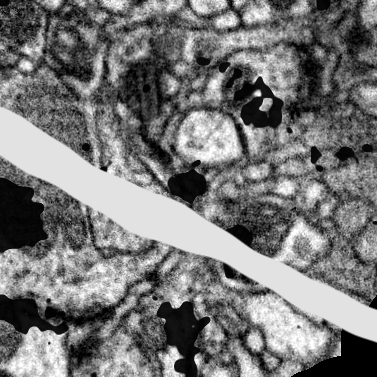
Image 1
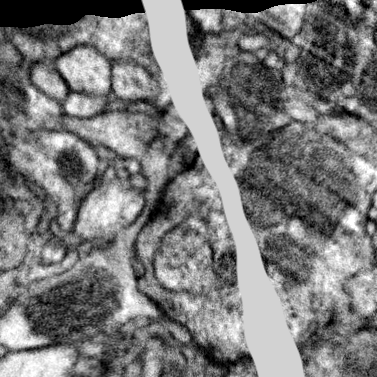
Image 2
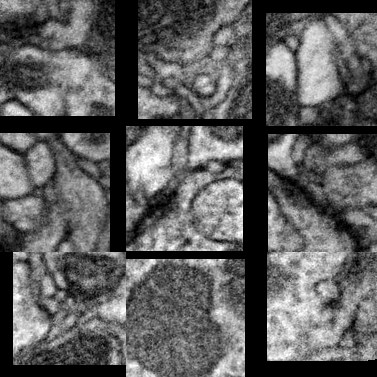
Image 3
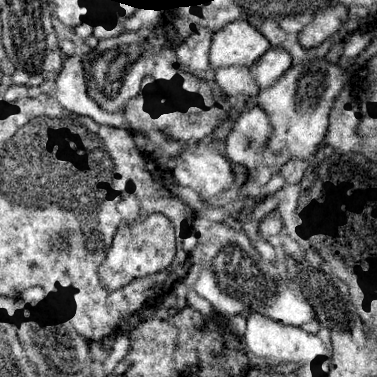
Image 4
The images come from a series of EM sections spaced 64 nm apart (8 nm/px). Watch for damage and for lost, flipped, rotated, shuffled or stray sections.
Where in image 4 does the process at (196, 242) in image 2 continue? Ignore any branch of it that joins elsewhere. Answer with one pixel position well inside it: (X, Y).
(143, 249)

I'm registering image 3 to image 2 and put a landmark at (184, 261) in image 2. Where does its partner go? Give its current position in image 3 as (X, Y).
(223, 211)

